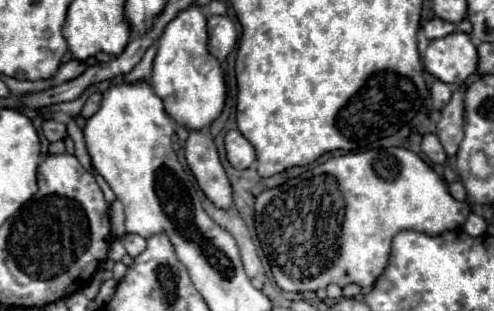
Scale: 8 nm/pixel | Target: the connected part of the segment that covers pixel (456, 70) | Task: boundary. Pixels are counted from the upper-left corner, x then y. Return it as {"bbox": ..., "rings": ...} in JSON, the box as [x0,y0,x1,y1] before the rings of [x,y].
{"bbox":[422,31,478,85],"rings":[[[454,31],[438,41],[430,41],[422,61],[436,79],[460,85],[478,69],[478,51],[468,33]]]}

